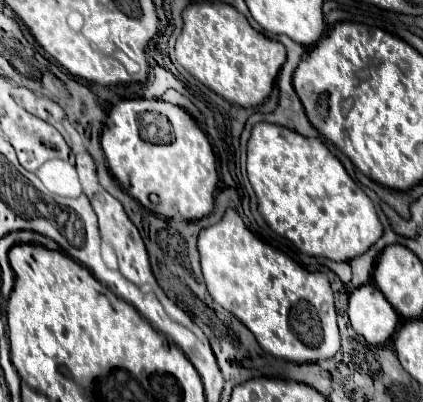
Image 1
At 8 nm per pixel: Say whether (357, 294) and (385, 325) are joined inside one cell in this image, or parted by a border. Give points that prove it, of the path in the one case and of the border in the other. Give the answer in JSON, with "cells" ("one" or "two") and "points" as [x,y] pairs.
{"cells":"one","points":[[384,325]]}

